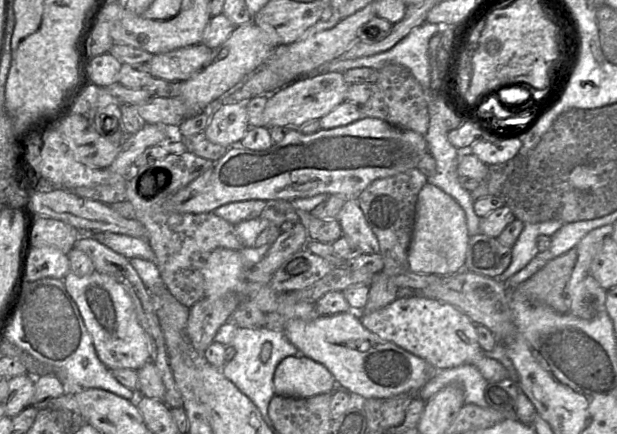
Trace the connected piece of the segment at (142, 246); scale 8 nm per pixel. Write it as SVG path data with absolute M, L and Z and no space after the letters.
M94 232L85 234L92 234L98 242L128 259L141 258L155 262L155 254L147 240L112 232Z

